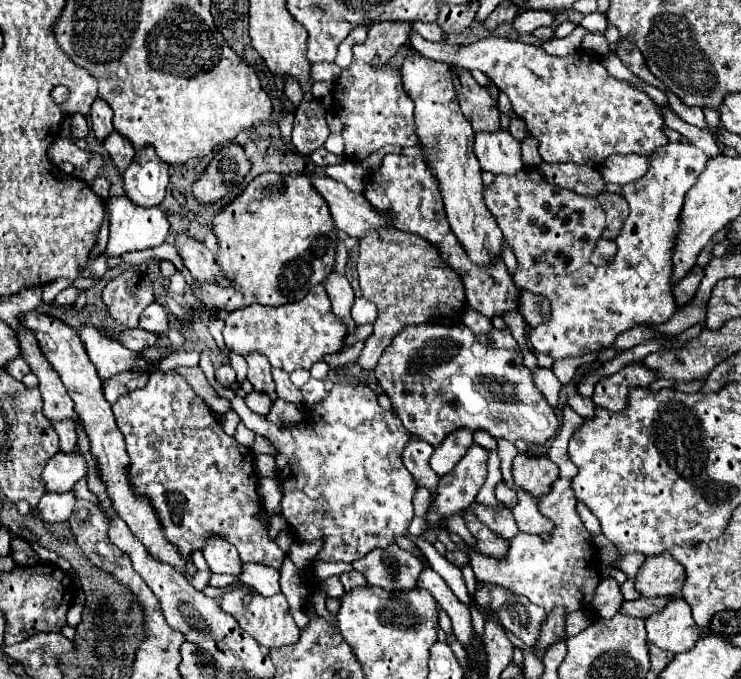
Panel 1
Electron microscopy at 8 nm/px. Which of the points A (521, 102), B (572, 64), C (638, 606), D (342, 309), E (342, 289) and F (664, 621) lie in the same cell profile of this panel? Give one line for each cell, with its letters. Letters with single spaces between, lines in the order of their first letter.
A B
C
D E
F

